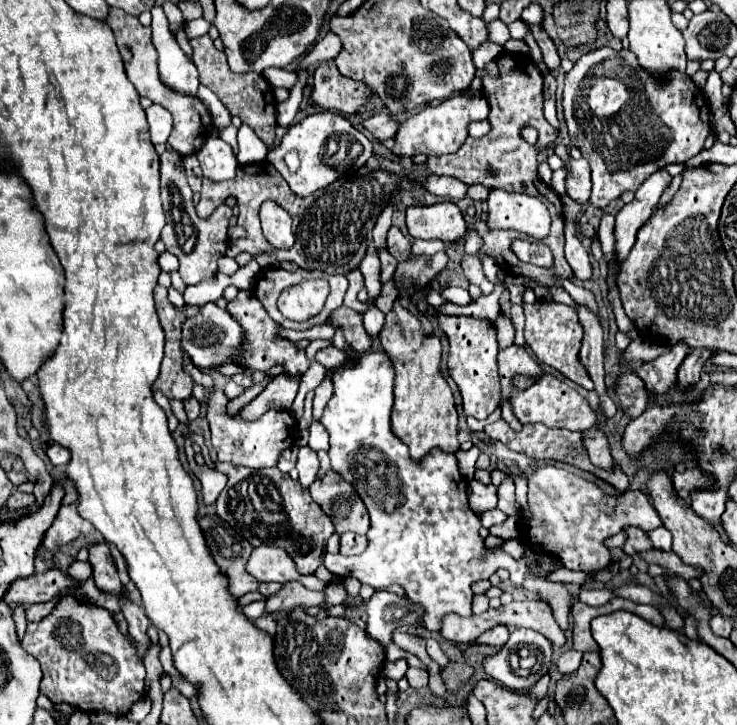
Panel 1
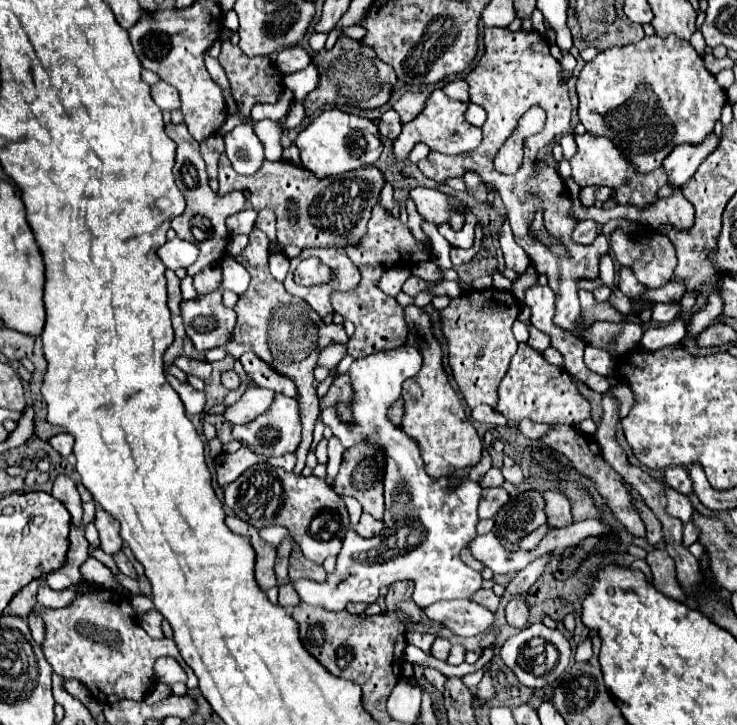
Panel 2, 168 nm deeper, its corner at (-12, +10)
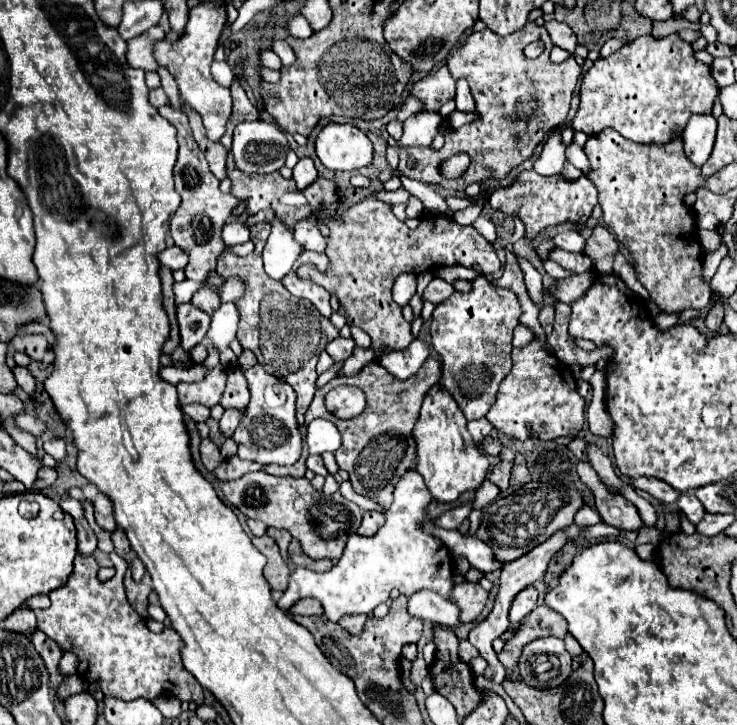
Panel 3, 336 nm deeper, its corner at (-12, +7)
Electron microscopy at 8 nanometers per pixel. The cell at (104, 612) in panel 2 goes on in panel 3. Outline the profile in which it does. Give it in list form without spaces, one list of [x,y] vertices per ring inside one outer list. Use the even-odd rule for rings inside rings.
[[[115,553],[116,575],[108,582],[100,582],[96,578],[96,560],[78,554],[68,584],[50,594],[50,608],[34,610],[38,628],[56,640],[64,652],[74,652],[80,658],[80,676],[88,682],[98,680],[106,696],[156,700],[164,692],[174,692],[182,702],[204,704],[202,686],[182,666],[180,636],[176,636],[176,630],[164,628],[164,632],[152,634],[146,622],[142,622],[142,616],[130,606],[124,586],[126,568],[126,560]],[[90,610],[92,614],[88,614]]]

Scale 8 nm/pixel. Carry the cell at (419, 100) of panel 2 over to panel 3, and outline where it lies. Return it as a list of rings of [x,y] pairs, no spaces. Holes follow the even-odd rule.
[[[442,66],[436,72],[428,74],[426,78],[414,82],[410,94],[418,96],[424,102],[426,110],[436,112],[436,110],[440,110],[440,106],[446,100],[454,98],[454,94],[456,94],[456,80],[452,80],[452,74],[448,72],[448,66]]]

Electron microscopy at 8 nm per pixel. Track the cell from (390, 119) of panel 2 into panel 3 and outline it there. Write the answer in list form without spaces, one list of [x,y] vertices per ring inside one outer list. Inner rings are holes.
[[[408,96],[408,98],[404,100],[404,104],[402,104],[402,108],[398,110],[398,120],[404,122],[408,116],[418,114],[418,112],[422,112],[422,110],[424,110],[424,104],[420,104],[420,100],[416,100],[416,96]]]

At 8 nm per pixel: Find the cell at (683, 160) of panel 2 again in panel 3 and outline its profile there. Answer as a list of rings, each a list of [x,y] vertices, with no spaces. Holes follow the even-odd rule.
[[[712,114],[690,116],[684,128],[684,150],[686,156],[696,164],[702,166],[714,146],[716,138],[716,118]]]

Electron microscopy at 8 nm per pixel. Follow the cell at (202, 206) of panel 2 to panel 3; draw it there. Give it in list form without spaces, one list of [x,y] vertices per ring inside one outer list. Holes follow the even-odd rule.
[[[162,106],[162,108],[158,108],[158,112],[178,130],[178,144],[180,144],[178,162],[174,166],[174,180],[176,180],[176,190],[182,198],[182,204],[170,220],[170,234],[172,234],[176,246],[182,248],[190,258],[188,266],[184,268],[186,278],[190,278],[194,282],[204,282],[208,272],[216,270],[216,260],[218,260],[220,252],[224,250],[224,242],[220,238],[222,226],[230,218],[238,200],[232,194],[220,192],[220,188],[218,188],[220,180],[216,176],[212,176],[202,150],[194,142],[186,114],[182,110],[172,110],[170,106]]]

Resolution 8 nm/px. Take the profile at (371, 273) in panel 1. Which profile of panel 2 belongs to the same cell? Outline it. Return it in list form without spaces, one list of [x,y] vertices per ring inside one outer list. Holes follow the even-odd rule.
[[[386,182],[380,193],[380,203],[387,210],[391,211],[395,205],[393,186]]]

